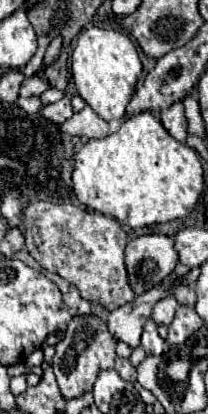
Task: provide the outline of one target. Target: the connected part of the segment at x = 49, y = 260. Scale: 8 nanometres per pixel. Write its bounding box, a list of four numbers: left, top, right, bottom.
[21,201,137,311]

